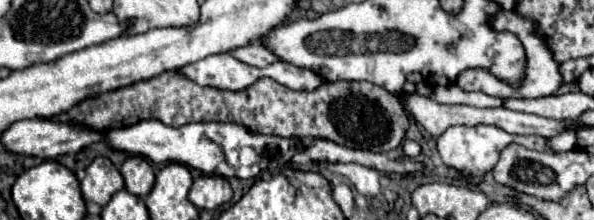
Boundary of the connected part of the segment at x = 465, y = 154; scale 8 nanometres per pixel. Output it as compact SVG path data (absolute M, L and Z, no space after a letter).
M478 124L478 126L452 126L452 128L448 128L442 136L438 136L438 154L446 166L452 166L456 170L468 170L472 176L484 176L486 172L490 172L494 168L494 164L500 158L500 152L508 144L518 144L518 146L524 146L530 150L550 152L550 148L546 146L546 138L542 138L542 136L516 136L516 134L504 132L496 126Z

